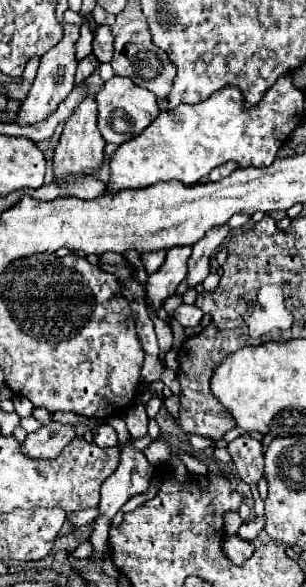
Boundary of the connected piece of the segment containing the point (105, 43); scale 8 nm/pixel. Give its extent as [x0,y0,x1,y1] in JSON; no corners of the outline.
[93,26,113,62]

